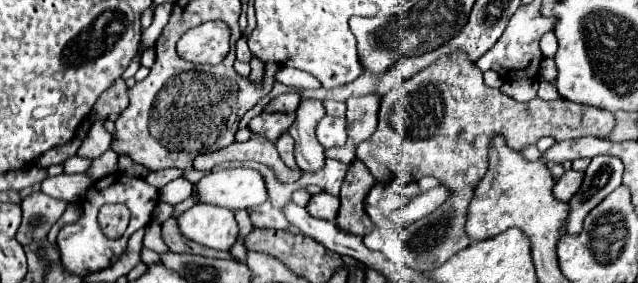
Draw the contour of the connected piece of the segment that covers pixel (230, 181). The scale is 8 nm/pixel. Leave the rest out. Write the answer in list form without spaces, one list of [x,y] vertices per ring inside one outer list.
[[[229,168],[211,172],[197,182],[201,204],[223,206],[229,210],[249,210],[267,200],[263,176],[251,168]]]

